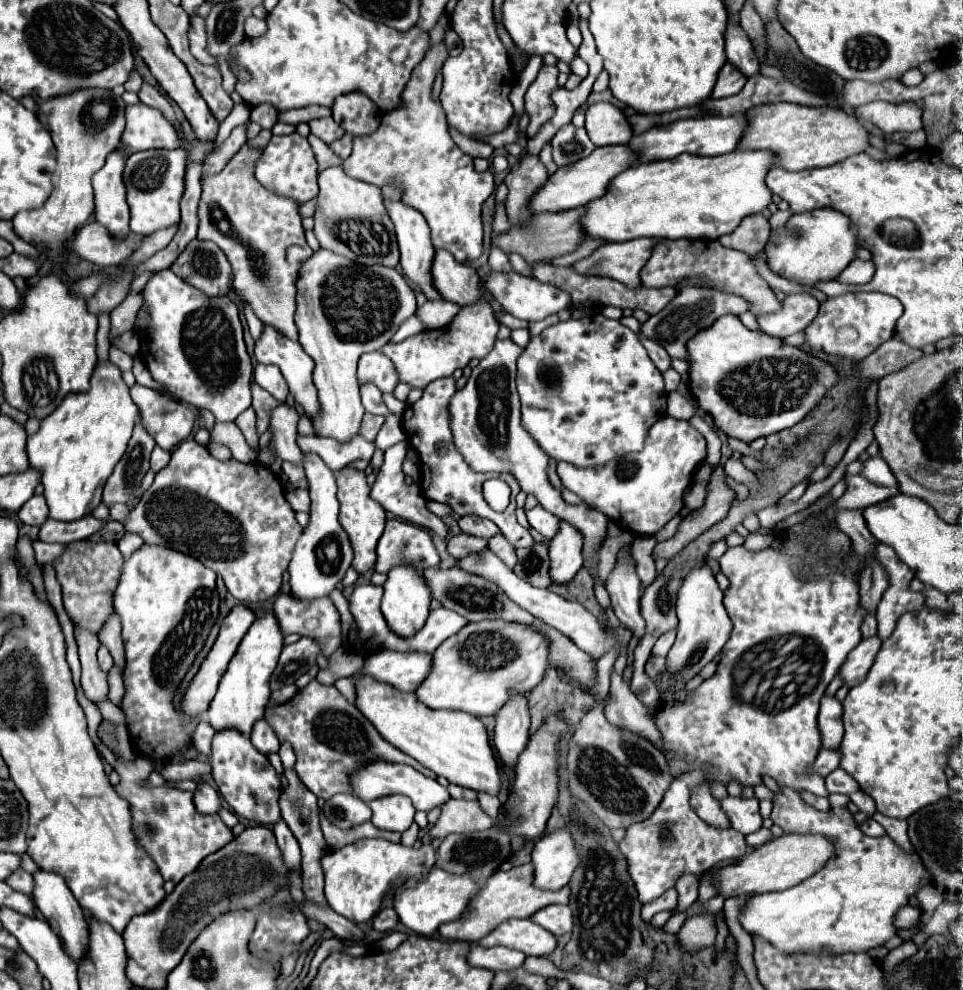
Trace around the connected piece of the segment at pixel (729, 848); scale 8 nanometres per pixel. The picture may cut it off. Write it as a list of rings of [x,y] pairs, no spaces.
[[[693,770],[673,780],[653,816],[647,818],[645,822],[629,826],[625,838],[619,844],[621,854],[627,860],[629,876],[637,888],[641,904],[657,900],[665,890],[673,888],[683,874],[701,876],[703,872],[713,868],[713,864],[719,864],[729,858],[741,858],[747,854],[745,838],[739,832],[735,832],[733,828],[729,830],[713,828],[695,816],[689,804],[689,796],[691,788],[697,786],[703,778],[705,778],[703,770],[697,772]]]

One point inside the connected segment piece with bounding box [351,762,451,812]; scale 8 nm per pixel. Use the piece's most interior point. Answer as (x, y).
(377, 779)

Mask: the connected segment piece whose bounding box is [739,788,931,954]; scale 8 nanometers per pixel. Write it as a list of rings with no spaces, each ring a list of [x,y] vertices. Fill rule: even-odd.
[[[781,788],[781,794],[775,794],[771,820],[779,824],[785,834],[823,834],[837,844],[837,856],[829,860],[827,866],[821,868],[817,874],[781,892],[755,894],[753,898],[747,900],[739,916],[741,926],[749,934],[759,934],[767,938],[775,948],[779,948],[785,954],[795,954],[795,952],[815,954],[823,948],[827,948],[831,954],[843,954],[843,952],[867,952],[875,946],[883,946],[889,938],[897,934],[893,926],[893,918],[897,910],[903,908],[921,886],[931,884],[929,870],[923,868],[921,858],[915,852],[905,852],[889,836],[881,836],[881,838],[865,836],[857,828],[857,822],[853,820],[851,812],[845,808],[819,812],[813,806],[805,804],[799,798],[797,790]]]

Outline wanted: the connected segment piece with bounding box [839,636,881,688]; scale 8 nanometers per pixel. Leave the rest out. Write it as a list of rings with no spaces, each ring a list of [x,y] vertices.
[[[873,636],[873,638],[863,638],[859,642],[859,646],[849,652],[847,662],[843,664],[843,668],[839,672],[849,688],[853,688],[855,684],[861,684],[865,680],[879,648],[881,648],[881,640],[877,636]]]

